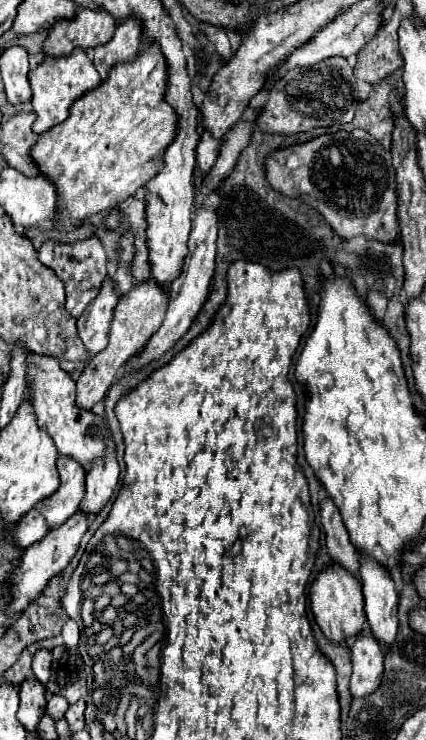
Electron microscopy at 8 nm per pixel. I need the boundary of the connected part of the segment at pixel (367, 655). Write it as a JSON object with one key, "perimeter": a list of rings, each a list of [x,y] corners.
{"perimeter":[[[369,630],[357,634],[351,646],[351,664],[351,694],[367,696],[377,690],[383,676],[383,648]]]}

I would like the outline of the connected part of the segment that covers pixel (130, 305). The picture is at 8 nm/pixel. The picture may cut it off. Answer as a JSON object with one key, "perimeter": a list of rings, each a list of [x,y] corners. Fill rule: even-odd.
{"perimeter":[[[145,280],[141,284],[135,284],[131,288],[131,292],[119,300],[119,304],[115,306],[115,316],[111,320],[111,332],[109,332],[109,344],[103,352],[99,352],[81,372],[81,376],[77,378],[77,398],[75,402],[79,404],[79,408],[95,408],[103,398],[105,392],[109,390],[109,386],[113,384],[113,380],[117,378],[117,374],[123,370],[123,366],[135,356],[139,354],[139,350],[147,344],[147,340],[159,330],[159,324],[165,318],[167,312],[167,292],[155,284],[155,280]]]}

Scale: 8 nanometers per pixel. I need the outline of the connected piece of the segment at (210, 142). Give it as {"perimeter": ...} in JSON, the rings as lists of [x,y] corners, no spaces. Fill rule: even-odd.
{"perimeter":[[[207,132],[201,134],[199,146],[197,146],[197,172],[205,174],[211,170],[211,166],[215,164],[215,156],[217,156],[219,146],[221,146],[221,140],[211,138],[211,134],[207,134]]]}

